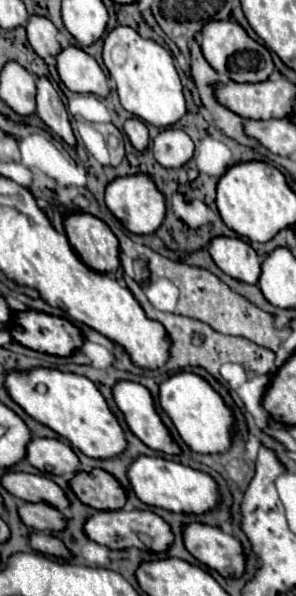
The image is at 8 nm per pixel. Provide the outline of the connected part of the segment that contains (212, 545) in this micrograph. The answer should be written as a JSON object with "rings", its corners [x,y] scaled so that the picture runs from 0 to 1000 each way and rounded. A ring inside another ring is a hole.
{"rings":[[[639,878],[618,881],[618,914],[672,945],[740,958],[753,968],[821,965],[828,935],[814,911],[787,898],[713,881]]]}

